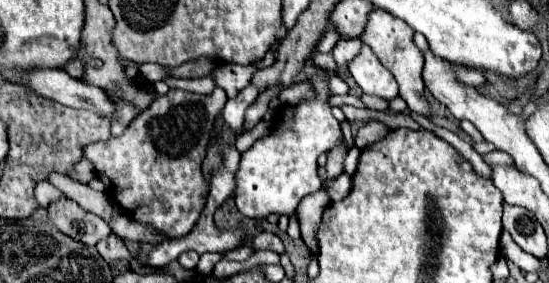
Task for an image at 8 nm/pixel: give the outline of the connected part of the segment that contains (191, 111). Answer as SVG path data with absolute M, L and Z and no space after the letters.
M215 87L211 95L197 95L183 89L169 89L167 95L157 97L149 109L139 113L121 137L111 137L107 141L87 145L83 149L85 159L89 159L95 165L95 171L99 179L105 183L107 193L131 219L141 221L143 225L155 229L165 237L171 237L171 239L183 237L197 223L199 213L209 195L209 185L201 173L201 155L205 157L215 113L221 113L221 109L225 107L225 101L227 101L227 95L221 87Z

